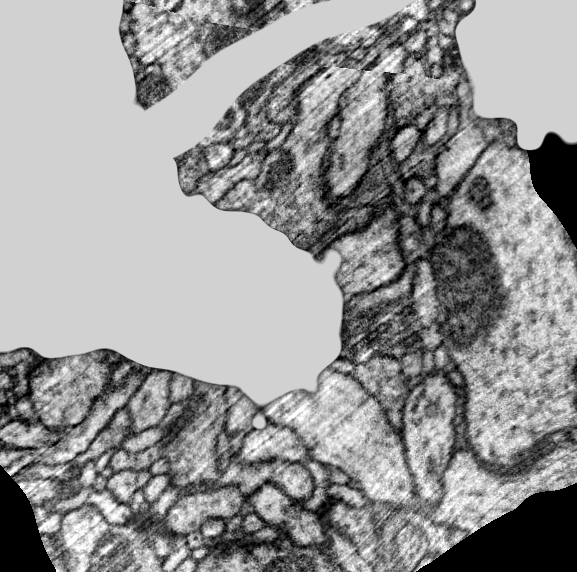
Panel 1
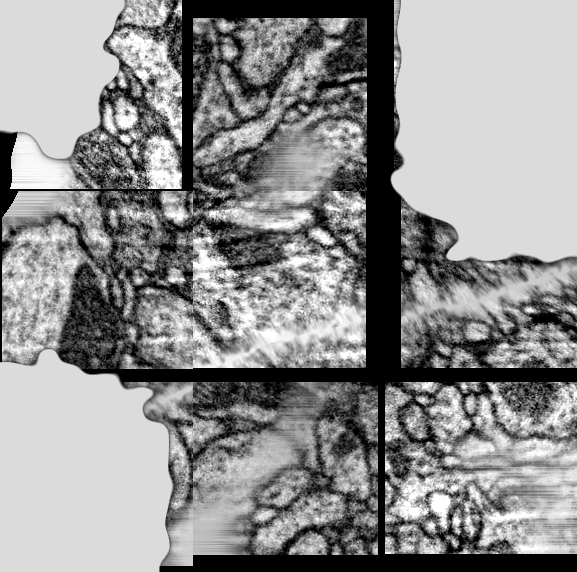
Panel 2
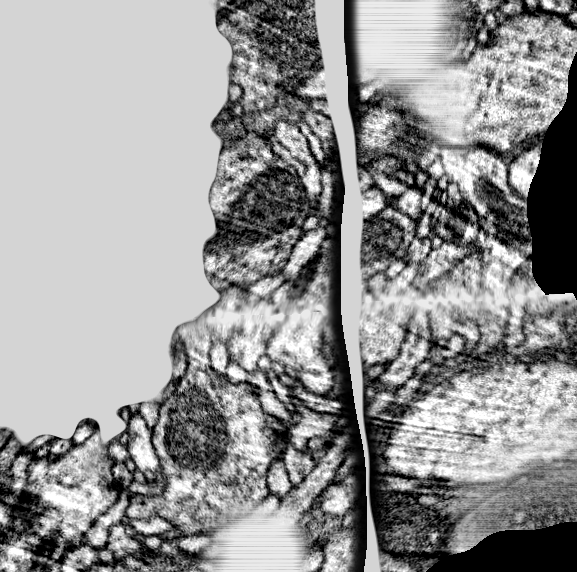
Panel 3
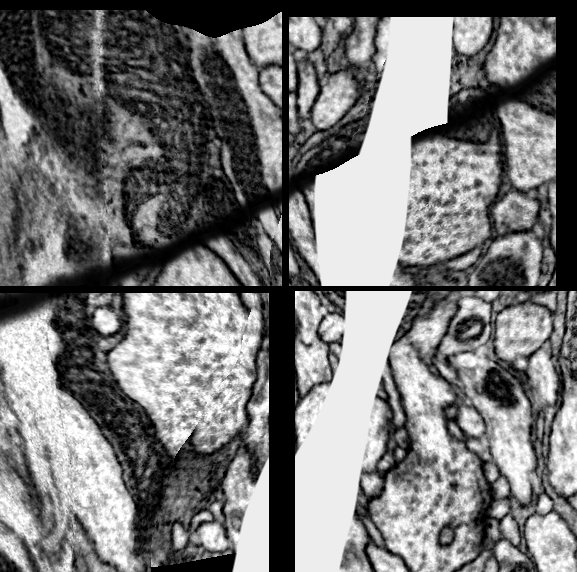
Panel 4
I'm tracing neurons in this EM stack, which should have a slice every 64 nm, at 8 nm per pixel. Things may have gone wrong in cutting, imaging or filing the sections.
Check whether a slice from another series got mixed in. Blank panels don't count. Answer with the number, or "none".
4

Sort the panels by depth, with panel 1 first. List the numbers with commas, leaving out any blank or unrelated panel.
1, 2, 3

